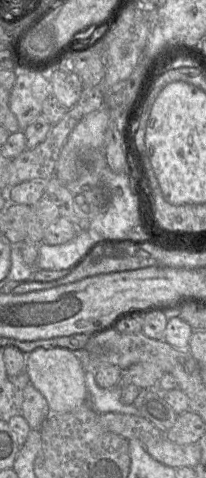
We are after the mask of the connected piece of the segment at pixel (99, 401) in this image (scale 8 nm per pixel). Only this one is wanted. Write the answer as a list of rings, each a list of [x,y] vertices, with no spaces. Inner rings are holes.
[[[94,372],[85,373],[85,384],[90,394],[90,406],[99,414],[120,413],[141,416],[140,411],[133,405],[121,402],[121,390],[116,386],[111,389],[101,388]]]

